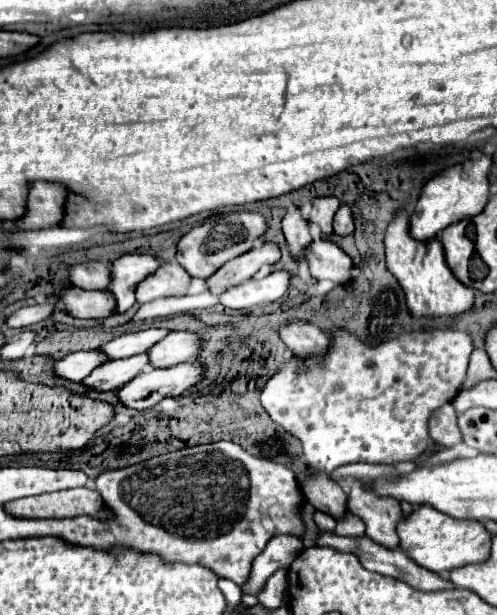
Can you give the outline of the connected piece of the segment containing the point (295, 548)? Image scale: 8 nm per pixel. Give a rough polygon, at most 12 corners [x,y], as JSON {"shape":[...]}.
{"shape":[[272,536],[254,560],[246,594],[258,594],[266,578],[288,568],[302,552],[296,536]]}

